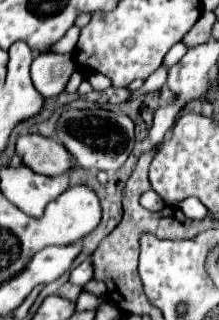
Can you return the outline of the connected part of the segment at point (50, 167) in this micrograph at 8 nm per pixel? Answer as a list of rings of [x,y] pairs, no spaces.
[[[20,135],[16,139],[16,155],[36,173],[60,175],[70,169],[70,153],[58,139],[42,135]]]

